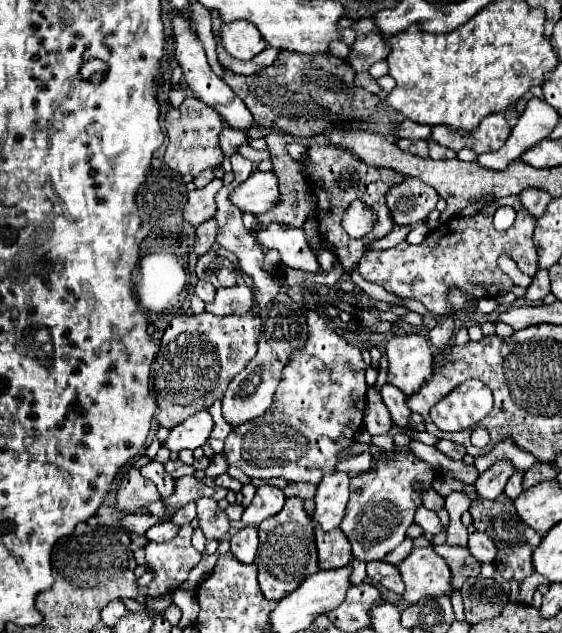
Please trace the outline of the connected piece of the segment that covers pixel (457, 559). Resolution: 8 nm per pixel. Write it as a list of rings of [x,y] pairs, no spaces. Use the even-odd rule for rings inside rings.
[[[449,544],[433,546],[433,550],[445,558],[449,570],[451,570],[451,588],[457,590],[463,586],[463,582],[475,574],[481,572],[481,564],[469,554],[467,548],[457,548]]]

